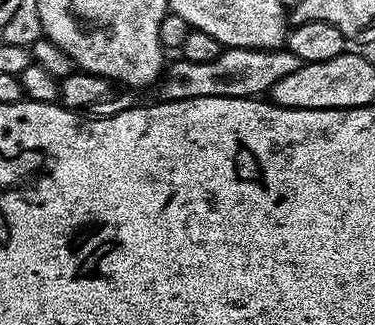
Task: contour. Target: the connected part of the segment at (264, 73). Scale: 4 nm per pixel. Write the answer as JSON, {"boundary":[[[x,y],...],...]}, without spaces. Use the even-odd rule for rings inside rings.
{"boundary":[[[228,47],[213,61],[189,61],[176,58],[176,63],[166,68],[157,91],[164,100],[196,99],[197,97],[237,97],[249,99],[263,97],[270,92],[281,77],[289,77],[293,69],[300,67],[299,58],[286,49],[253,49],[252,47]]]}

